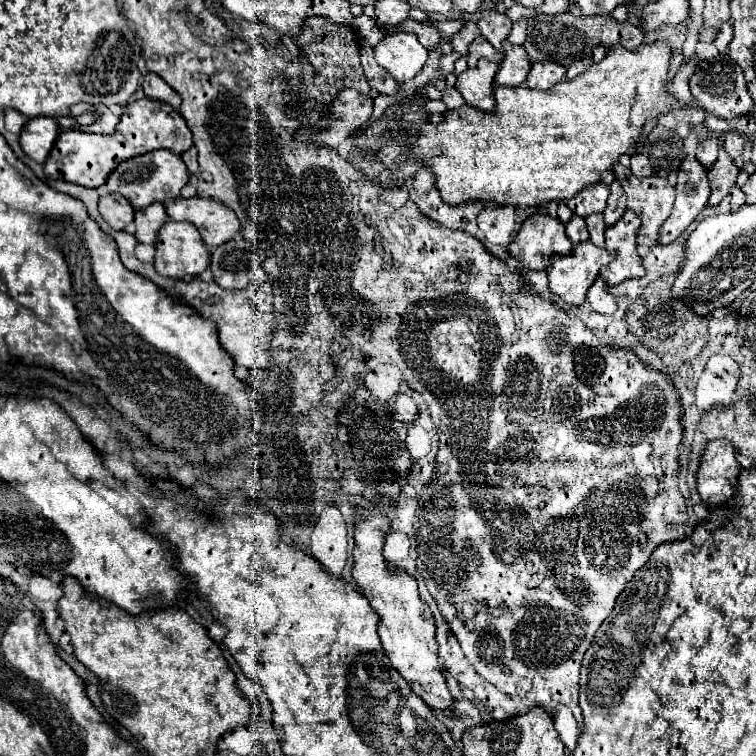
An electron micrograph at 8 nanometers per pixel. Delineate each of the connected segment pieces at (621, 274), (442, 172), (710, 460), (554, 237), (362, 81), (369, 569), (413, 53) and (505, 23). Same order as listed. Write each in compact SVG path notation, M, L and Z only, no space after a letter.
M626 210L624 216L606 228L606 248L616 252L616 258L600 270L610 286L616 286L630 278L642 278L646 274L642 258L636 254L636 234L640 230L640 216L634 210Z
M652 42L652 44L642 44L638 46L636 50L626 50L624 46L612 46L606 56L592 64L590 70L586 70L584 74L576 76L574 80L562 80L560 84L552 86L550 90L532 90L532 88L496 88L494 96L496 96L496 110L494 114L488 114L488 112L482 112L482 110L476 110L472 106L460 106L458 110L448 110L446 116L444 116L444 122L440 124L434 124L434 122L428 122L422 130L422 136L416 140L416 146L414 150L408 152L406 156L406 148L404 144L396 144L396 142L388 142L382 146L380 150L380 162L384 162L388 168L396 168L398 162L406 162L406 160L418 160L422 164L428 164L428 168L432 168L434 176L436 176L436 188L440 190L442 194L442 200L448 202L450 206L456 206L456 204L462 204L462 202L468 202L468 200L490 200L490 202L498 202L498 204L504 204L504 206L540 206L544 202L560 202L560 200L568 200L572 198L572 194L578 194L580 190L584 190L586 186L590 184L596 184L600 182L600 172L606 172L606 170L612 170L612 164L622 156L622 154L636 154L640 152L640 142L644 140L644 126L646 122L650 120L658 120L662 114L668 114L674 106L674 96L668 92L668 66L670 66L670 60L672 60L672 48L666 44L666 42Z
M714 440L706 446L704 452L704 460L700 464L700 472L698 472L698 492L704 500L722 506L732 498L732 484L738 482L740 476L740 464L736 462L736 450L732 446L732 442L724 442L724 440Z
M534 214L526 218L508 246L508 252L528 270L544 270L552 256L572 254L572 250L574 246L564 232L564 224L550 214Z
M320 20L318 22L304 22L302 32L296 40L296 46L300 48L300 52L318 52L318 56L310 56L310 64L316 68L316 74L324 76L326 82L336 84L338 90L344 88L354 88L360 94L370 94L370 86L366 82L366 76L362 72L360 66L360 44L358 38L354 34L354 30L350 26L342 26L342 24L334 24L328 20Z
M356 508L356 546L354 546L354 568L352 576L358 586L362 586L364 596L370 600L370 606L380 614L378 636L388 656L390 664L402 674L410 684L412 692L422 698L422 702L434 710L442 710L446 716L452 714L452 694L448 690L442 666L438 664L438 642L436 642L436 624L432 610L418 596L416 578L406 572L388 572L382 556L384 538L388 534L388 518L376 514L374 510Z
M398 32L386 36L374 46L374 58L398 84L402 84L422 70L424 62L428 60L428 50L414 34Z
M484 10L482 18L478 20L478 28L482 36L502 52L502 42L508 38L508 32L512 28L512 22L506 14L500 14L496 10Z

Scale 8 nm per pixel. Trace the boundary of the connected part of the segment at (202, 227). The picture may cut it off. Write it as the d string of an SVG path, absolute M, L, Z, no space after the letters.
M176 198L166 206L166 214L170 220L184 220L198 228L204 238L204 244L216 250L220 244L234 238L240 232L240 222L232 210L228 210L222 202L212 198Z

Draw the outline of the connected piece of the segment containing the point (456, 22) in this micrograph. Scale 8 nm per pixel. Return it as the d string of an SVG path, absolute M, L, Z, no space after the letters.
M460 17L442 22L436 22L430 19L426 23L432 24L432 26L436 26L436 28L438 28L441 33L453 35L463 28L465 22L466 20Z

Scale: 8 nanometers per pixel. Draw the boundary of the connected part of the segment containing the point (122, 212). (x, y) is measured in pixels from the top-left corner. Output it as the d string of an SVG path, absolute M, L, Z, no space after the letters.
M104 194L100 198L98 210L114 230L124 230L124 226L134 220L134 210L130 202L120 194Z

